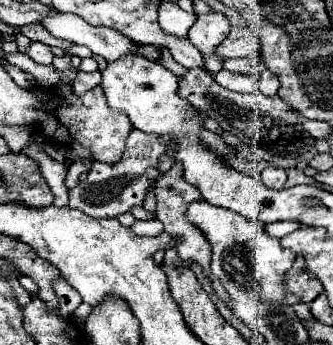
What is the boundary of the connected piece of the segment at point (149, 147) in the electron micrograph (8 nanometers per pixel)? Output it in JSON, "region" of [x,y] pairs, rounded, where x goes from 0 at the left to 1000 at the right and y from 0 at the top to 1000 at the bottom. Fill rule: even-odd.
{"region":[[[399,374],[381,403],[375,455],[357,472],[279,472],[279,490],[267,496],[267,525],[237,530],[207,559],[207,600],[243,606],[267,629],[351,629],[357,617],[381,617],[399,594],[423,594],[435,577],[435,554],[447,542],[447,513],[477,513],[471,496],[471,461],[495,443],[495,420],[477,414],[465,391],[417,386]]]}

